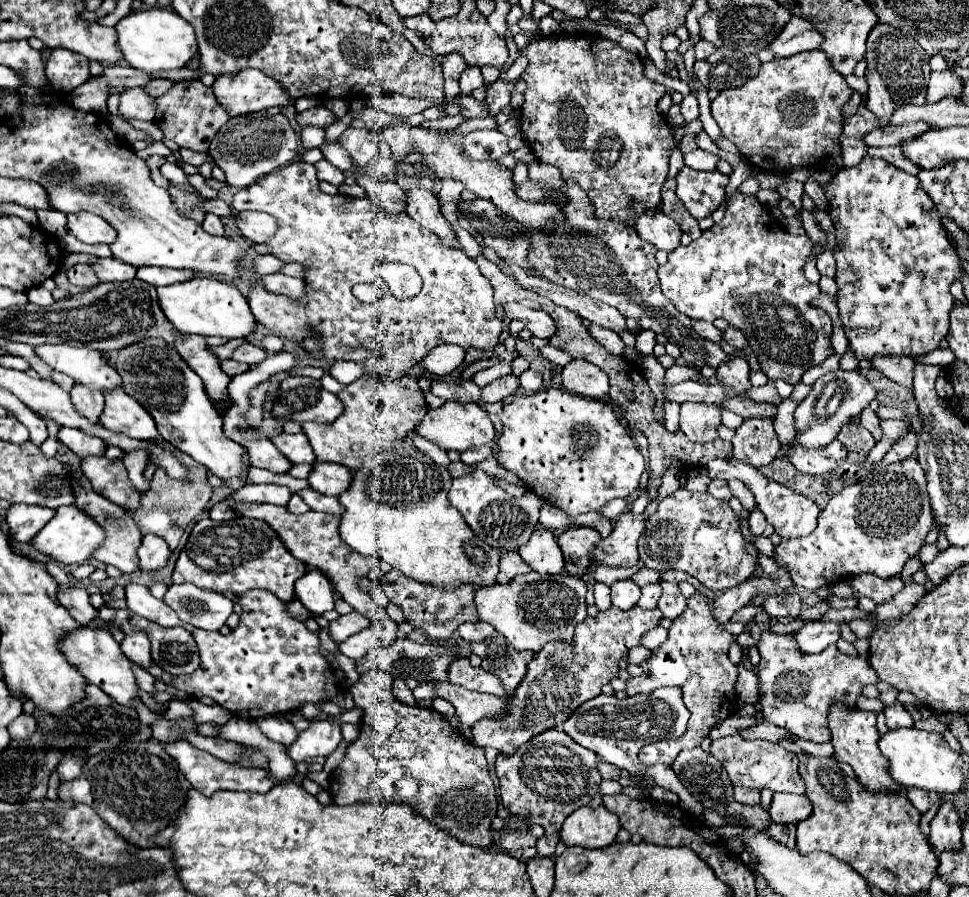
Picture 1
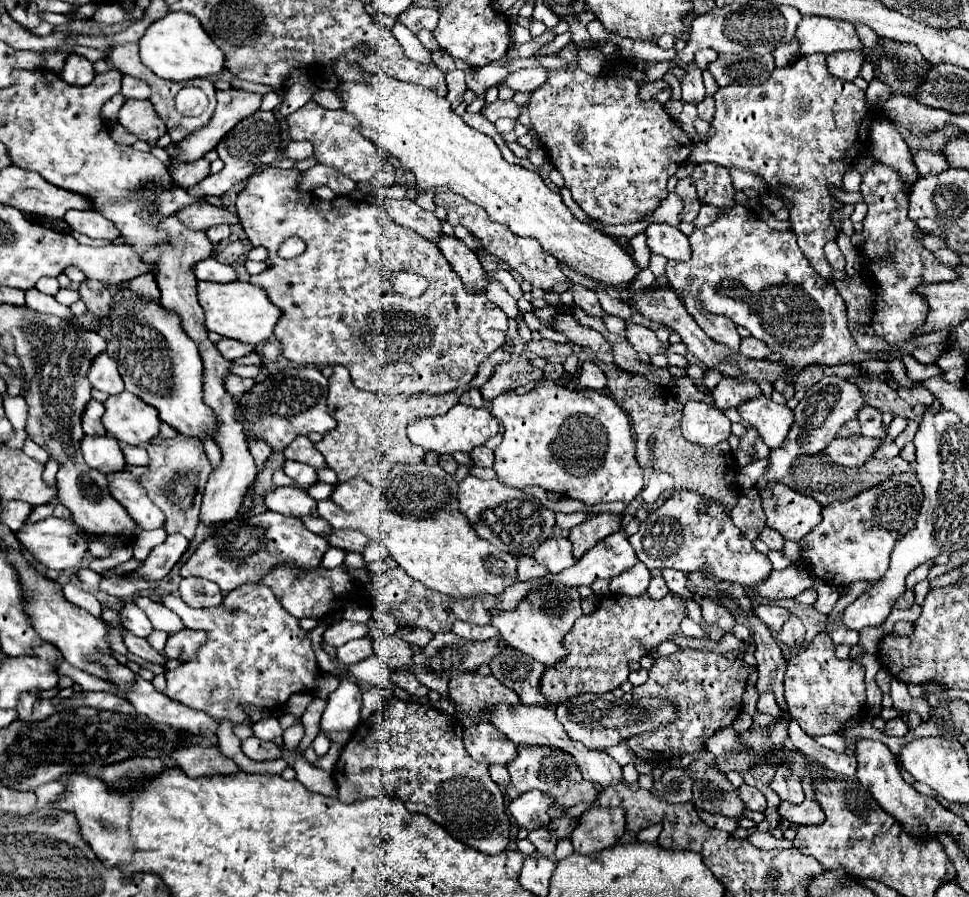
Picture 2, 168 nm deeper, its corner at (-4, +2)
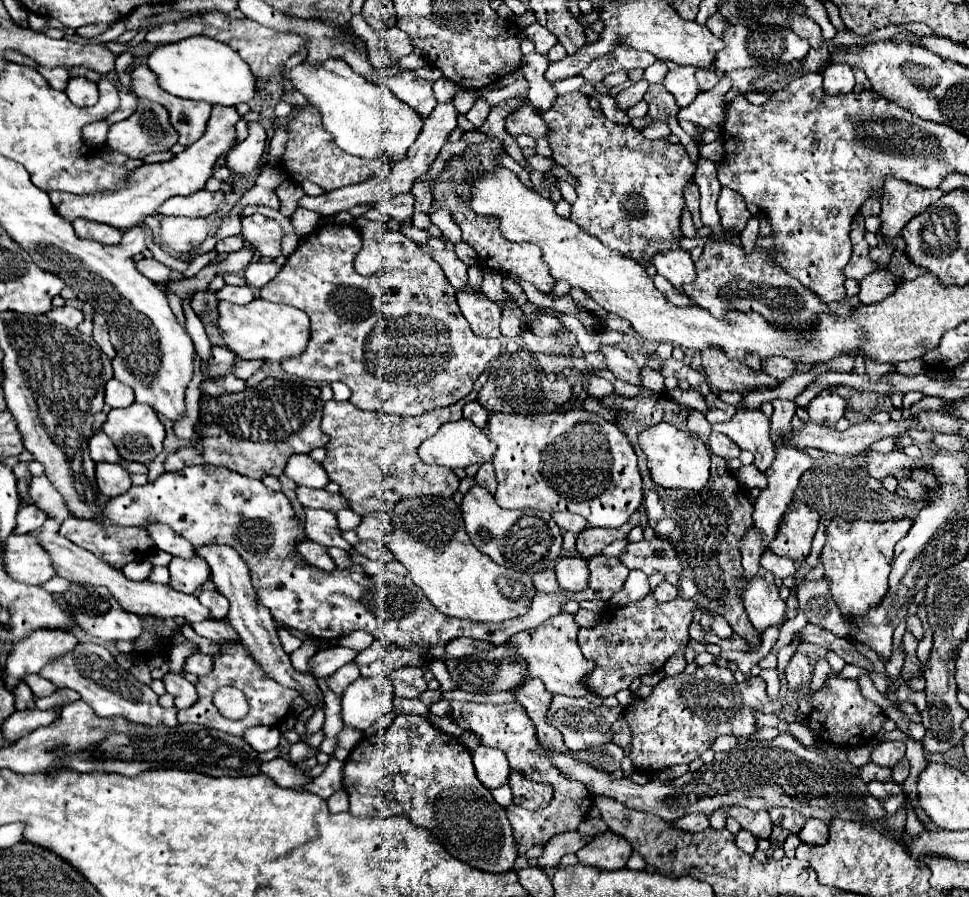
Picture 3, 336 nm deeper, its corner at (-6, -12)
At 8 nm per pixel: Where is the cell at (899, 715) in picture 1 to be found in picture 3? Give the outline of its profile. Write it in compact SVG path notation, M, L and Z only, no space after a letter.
M903 740L883 742L883 744L879 744L879 746L873 748L871 762L881 764L881 766L891 766L891 768L893 768L903 756L905 756L905 742L903 742Z

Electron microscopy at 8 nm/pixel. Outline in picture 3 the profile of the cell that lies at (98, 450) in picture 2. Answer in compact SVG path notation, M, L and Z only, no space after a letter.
M97 464L97 486L107 498L125 494L131 488L131 476L121 464Z

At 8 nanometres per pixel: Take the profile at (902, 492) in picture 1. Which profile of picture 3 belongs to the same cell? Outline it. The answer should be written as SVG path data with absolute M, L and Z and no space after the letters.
M833 518L827 526L827 542L823 546L825 576L831 584L831 594L845 618L865 616L875 608L887 594L887 578L893 562L893 546L907 536L911 520L895 522L847 522L843 518Z

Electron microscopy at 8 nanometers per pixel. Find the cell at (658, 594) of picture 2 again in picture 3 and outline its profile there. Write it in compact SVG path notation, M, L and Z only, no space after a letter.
M663 580L663 582L653 590L653 596L655 596L659 602L669 602L669 600L677 598L677 588Z

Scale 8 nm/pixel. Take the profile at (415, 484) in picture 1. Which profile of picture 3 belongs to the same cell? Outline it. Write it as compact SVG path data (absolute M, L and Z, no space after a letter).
M423 496L403 500L393 508L391 520L395 524L395 534L387 536L385 542L439 612L473 622L505 622L527 614L537 594L531 576L503 568L489 556L483 556L471 544L461 510L451 498L431 500Z

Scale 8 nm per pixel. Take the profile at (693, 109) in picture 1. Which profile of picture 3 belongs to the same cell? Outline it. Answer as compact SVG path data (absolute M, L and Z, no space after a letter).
M691 66L671 68L665 76L663 86L667 88L667 92L671 92L675 96L679 108L687 108L699 94L697 80L695 80L695 68L691 68Z

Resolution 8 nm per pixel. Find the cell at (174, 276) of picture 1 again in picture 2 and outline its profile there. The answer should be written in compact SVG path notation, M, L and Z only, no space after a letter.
M215 258L201 260L191 270L193 270L197 280L209 280L209 282L233 282L233 280L237 280L235 270L231 266L217 262Z

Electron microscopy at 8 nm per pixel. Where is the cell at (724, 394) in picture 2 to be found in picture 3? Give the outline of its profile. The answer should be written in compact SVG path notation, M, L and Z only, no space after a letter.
M741 404L737 414L725 422L713 426L717 432L729 436L741 450L749 450L755 456L755 466L759 472L767 472L775 460L775 446L769 438L769 418L761 410L747 412Z

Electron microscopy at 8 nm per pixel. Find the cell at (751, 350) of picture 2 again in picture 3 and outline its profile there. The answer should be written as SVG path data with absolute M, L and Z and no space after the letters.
M777 356L775 360L767 360L767 364L763 364L761 370L765 370L769 376L773 376L773 378L777 378L777 380L787 380L789 376L795 374L795 368L797 368L797 366L793 366L793 364L795 364L795 362Z

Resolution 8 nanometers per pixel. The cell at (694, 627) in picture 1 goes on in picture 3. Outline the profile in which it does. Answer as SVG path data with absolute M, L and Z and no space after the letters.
M719 666L697 668L695 674L665 676L649 698L635 698L623 710L631 730L631 762L641 772L659 772L675 764L689 764L711 748L717 736L755 734L753 712L779 712L781 700L771 700L761 678L749 678L737 684L733 672Z

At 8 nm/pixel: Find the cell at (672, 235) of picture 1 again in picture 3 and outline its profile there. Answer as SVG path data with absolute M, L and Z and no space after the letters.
M671 250L665 254L657 254L653 258L653 264L655 264L657 272L677 288L693 282L697 276L695 266L693 266L687 250Z

